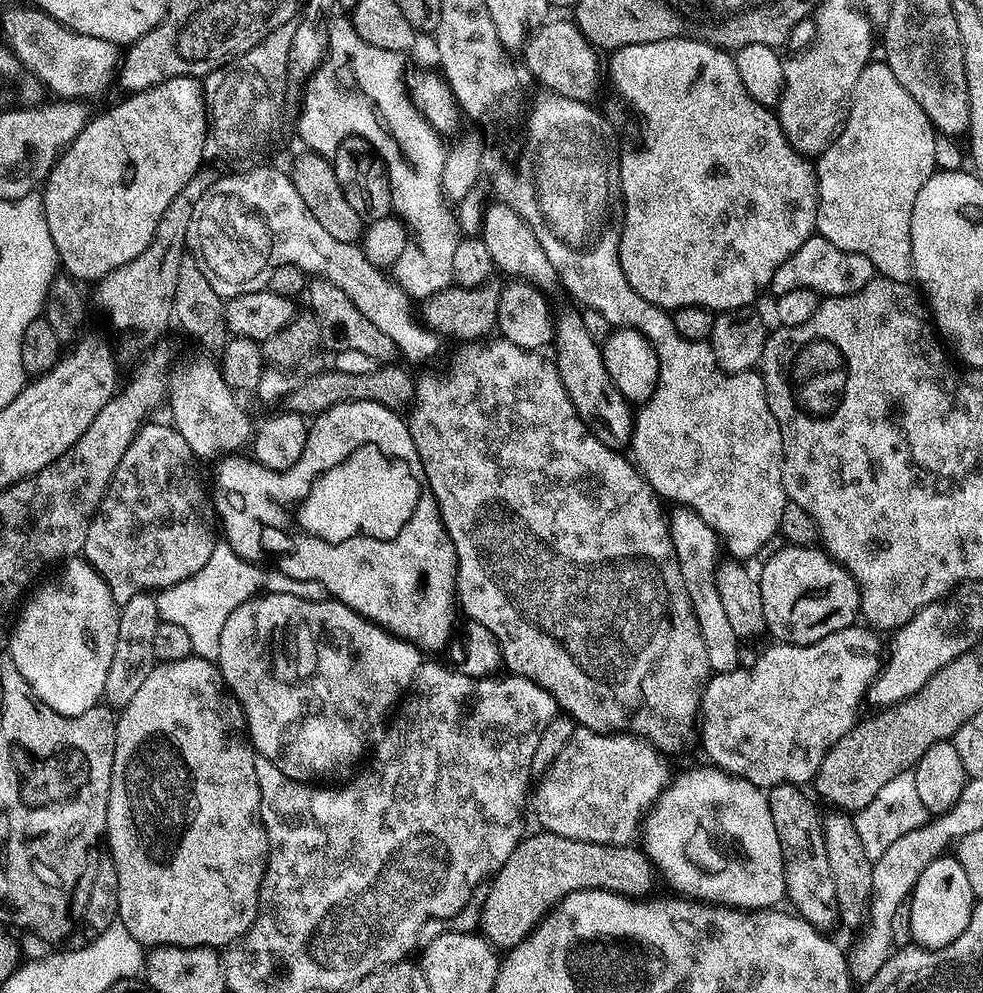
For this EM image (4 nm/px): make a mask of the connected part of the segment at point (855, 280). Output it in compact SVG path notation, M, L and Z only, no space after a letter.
M813 234L806 238L806 242L802 242L802 246L798 246L798 250L794 250L794 254L790 254L790 258L786 258L786 262L778 266L778 270L774 270L770 292L773 297L778 297L790 294L790 290L809 288L824 298L849 296L862 290L862 286L875 280L877 275L875 266L870 262L870 258L866 258L866 254L847 252L834 246L834 242L830 242L825 236Z

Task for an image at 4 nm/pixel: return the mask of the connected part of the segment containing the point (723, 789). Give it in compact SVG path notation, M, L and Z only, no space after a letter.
M715 766L708 768L692 768L675 777L672 783L664 789L664 793L647 813L646 823L642 828L642 840L644 836L643 851L648 853L648 859L652 861L655 871L660 872L668 879L669 884L680 892L685 892L685 897L695 898L700 902L707 902L712 906L727 906L733 910L772 910L777 907L779 900L786 896L786 878L784 877L784 859L782 858L782 846L778 842L778 830L774 830L774 818L770 818L770 806L768 797L761 789L755 788L750 782L739 780L736 776L730 776L727 772L720 771Z

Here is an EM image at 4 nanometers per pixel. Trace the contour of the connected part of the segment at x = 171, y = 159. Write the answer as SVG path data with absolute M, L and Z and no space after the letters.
M197 77L172 78L164 84L147 88L145 92L131 93L124 99L126 100L122 101L121 104L114 105L109 112L104 112L101 116L93 115L89 119L88 125L82 130L82 134L78 134L78 138L74 138L72 145L61 152L60 159L56 161L52 172L42 185L46 226L50 226L50 238L54 238L59 267L76 282L83 282L82 280L99 282L105 276L110 275L115 268L121 268L126 266L128 262L134 262L134 258L138 258L150 246L150 242L158 230L158 222L162 222L162 216L166 214L166 210L174 202L174 198L178 198L180 191L189 182L197 179L198 173L196 171L199 170L200 163L204 160L204 140L206 144L206 137L209 135L210 129L208 126L208 107L204 104L204 86Z

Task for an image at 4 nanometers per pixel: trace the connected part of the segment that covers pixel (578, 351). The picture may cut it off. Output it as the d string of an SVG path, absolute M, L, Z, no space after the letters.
M580 314L564 316L554 326L554 363L566 386L566 394L576 408L576 415L592 429L594 435L607 448L624 450L629 447L632 438L634 412L624 396L606 374L604 353L601 345L595 344L586 334Z

